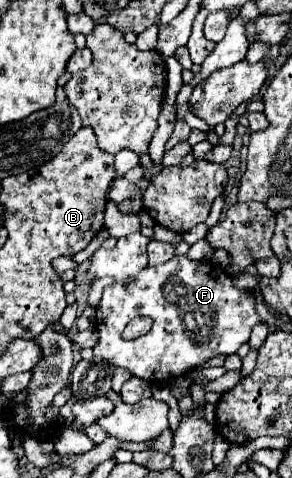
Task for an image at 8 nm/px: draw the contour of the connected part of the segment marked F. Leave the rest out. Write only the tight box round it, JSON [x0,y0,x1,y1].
[85,233,261,383]

